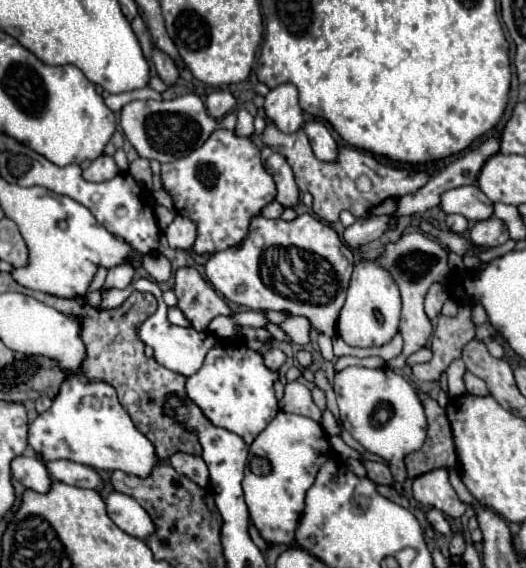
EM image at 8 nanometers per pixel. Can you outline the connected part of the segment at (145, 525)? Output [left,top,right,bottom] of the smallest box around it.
[104,491,154,539]

